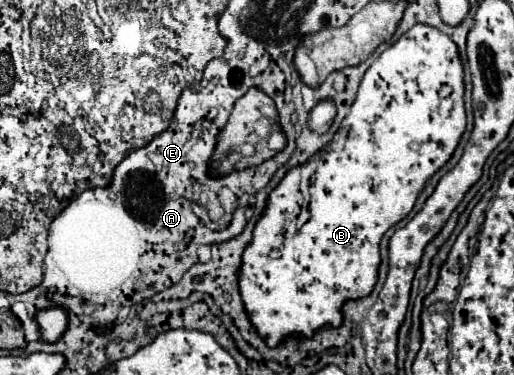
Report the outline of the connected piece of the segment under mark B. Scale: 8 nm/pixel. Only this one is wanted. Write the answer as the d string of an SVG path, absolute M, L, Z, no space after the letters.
M416 23L392 47L382 51L380 57L364 73L360 89L358 89L358 95L356 95L356 101L354 101L350 113L346 115L346 119L342 121L340 129L336 131L330 147L324 149L324 153L320 153L318 169L310 177L310 189L308 189L310 191L310 199L304 201L304 195L300 191L300 169L298 167L290 169L284 175L284 179L268 195L266 207L264 207L260 219L256 221L256 227L254 227L254 233L252 233L252 241L246 245L246 249L242 253L242 265L240 265L240 271L238 271L238 287L240 287L240 295L242 295L242 301L244 301L244 309L248 313L248 319L256 327L258 335L266 341L268 347L276 347L276 345L284 343L286 337L310 339L318 329L322 329L326 325L340 327L344 323L344 315L342 315L344 303L368 297L372 293L372 289L374 289L374 285L378 281L380 239L382 239L382 235L392 225L402 221L412 211L412 207L414 207L418 195L422 193L422 189L426 187L428 179L452 157L452 153L458 147L460 137L462 137L462 133L466 129L466 123L466 113L464 113L464 67L462 67L462 59L458 55L458 47L440 29L424 25L424 23Z

